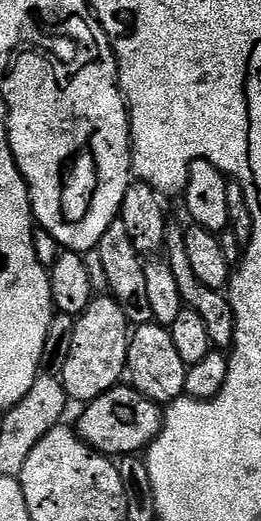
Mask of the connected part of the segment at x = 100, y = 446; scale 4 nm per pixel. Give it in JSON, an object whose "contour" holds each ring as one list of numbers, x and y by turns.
{"contour":[[130,386,110,388,101,398,91,401,82,409,77,431,94,452,108,458,134,456,150,448,163,429,164,409]]}

